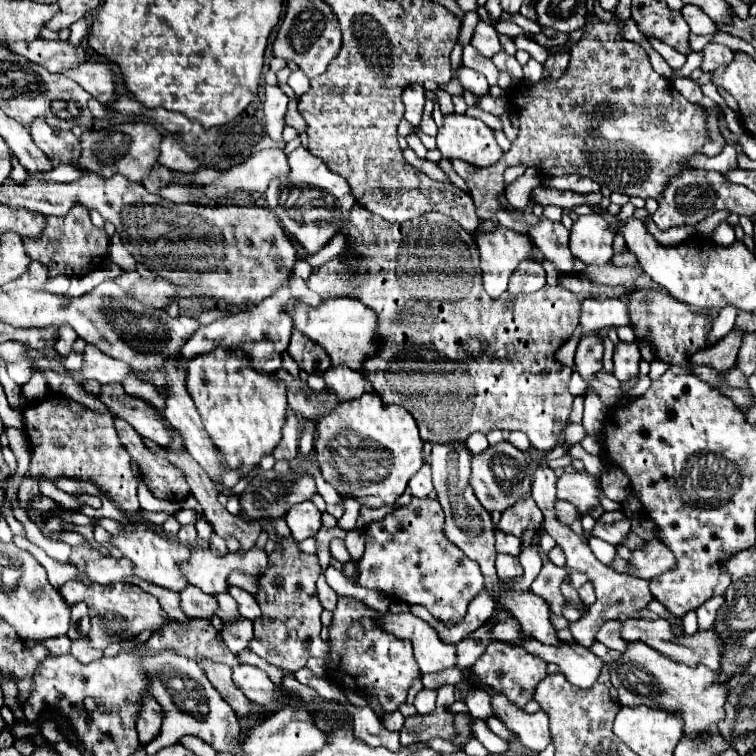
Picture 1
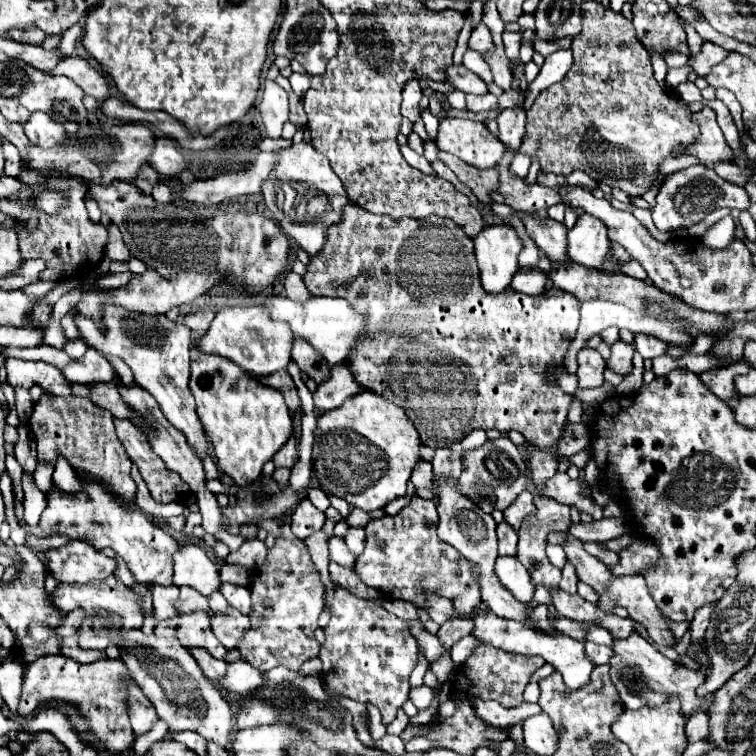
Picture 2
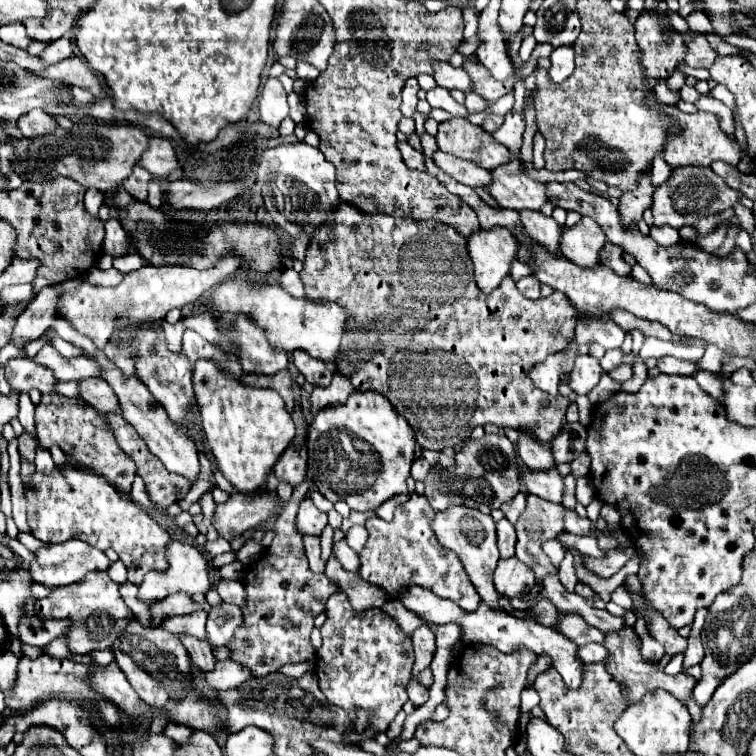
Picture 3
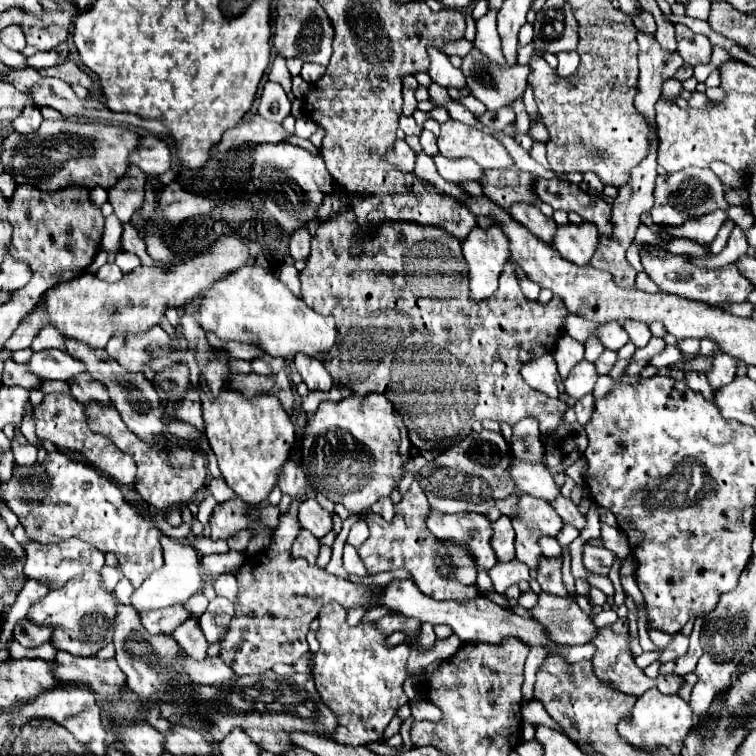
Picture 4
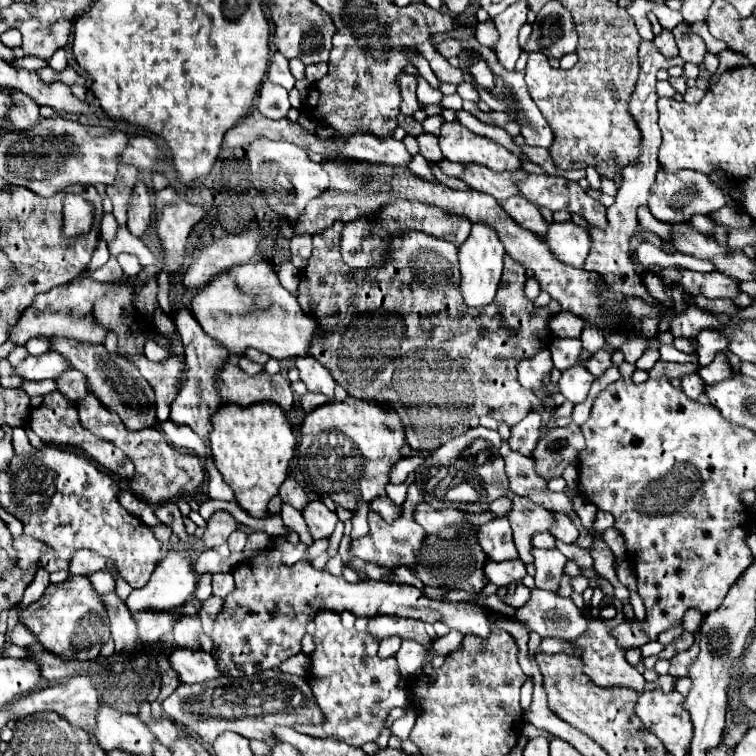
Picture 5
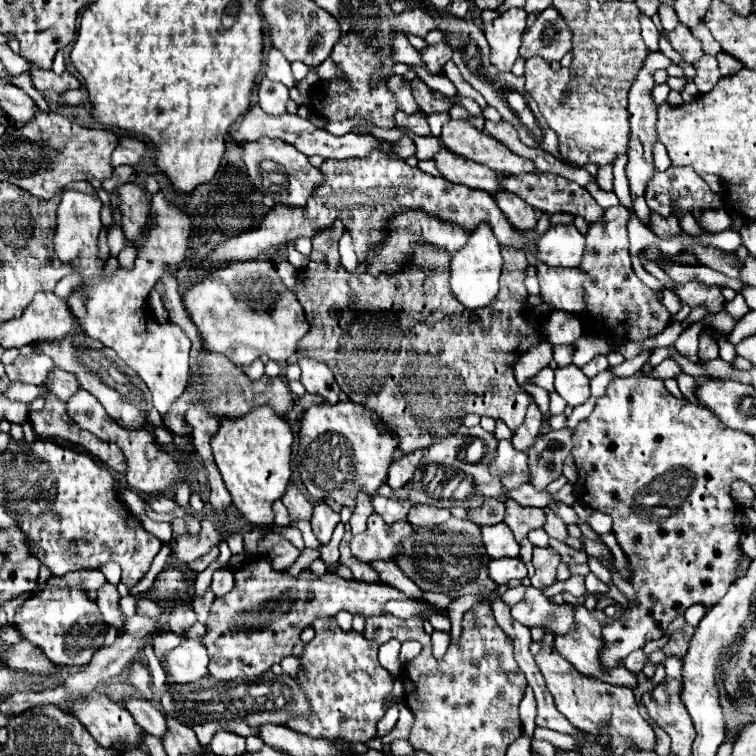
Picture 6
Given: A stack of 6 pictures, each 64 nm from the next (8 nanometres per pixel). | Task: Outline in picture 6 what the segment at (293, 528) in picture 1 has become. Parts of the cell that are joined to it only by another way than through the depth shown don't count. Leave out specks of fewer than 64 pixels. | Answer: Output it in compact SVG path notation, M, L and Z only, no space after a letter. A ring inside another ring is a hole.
M324 502L314 504L314 512L312 512L312 518L310 518L310 524L312 524L312 530L314 530L316 538L322 544L330 542L330 536L332 536L332 532L334 532L338 522L340 522L340 514L332 512L330 506L326 506Z

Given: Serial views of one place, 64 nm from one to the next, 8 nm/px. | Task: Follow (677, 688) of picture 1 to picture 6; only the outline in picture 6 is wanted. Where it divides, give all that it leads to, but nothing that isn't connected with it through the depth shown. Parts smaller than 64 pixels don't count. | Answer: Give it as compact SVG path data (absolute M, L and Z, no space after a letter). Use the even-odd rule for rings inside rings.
M584 606L580 608L574 608L576 612L576 620L580 620L580 628L576 628L576 632L568 632L568 636L556 636L556 642L554 642L554 648L564 654L578 672L582 672L584 676L588 678L594 678L594 680L600 680L600 682L608 682L608 684L620 684L620 686L628 686L628 688L636 688L638 686L638 676L630 670L626 670L624 664L618 664L616 668L612 670L606 670L602 666L602 650L606 648L606 642L602 638L602 624L600 624L600 618L594 616L594 612L586 610Z

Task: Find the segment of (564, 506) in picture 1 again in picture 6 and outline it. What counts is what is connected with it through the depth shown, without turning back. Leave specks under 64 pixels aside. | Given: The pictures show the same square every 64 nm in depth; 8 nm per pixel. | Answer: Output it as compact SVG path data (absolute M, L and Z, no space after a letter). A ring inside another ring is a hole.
M506 500L506 516L504 522L512 528L516 542L522 542L530 530L542 528L546 524L546 514L542 508L530 508L522 506L516 500Z

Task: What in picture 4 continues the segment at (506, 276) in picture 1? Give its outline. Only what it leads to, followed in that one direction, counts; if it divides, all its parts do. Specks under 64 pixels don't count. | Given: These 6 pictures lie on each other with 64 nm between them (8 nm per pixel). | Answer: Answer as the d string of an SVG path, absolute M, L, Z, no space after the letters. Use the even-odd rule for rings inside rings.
M490 226L486 230L474 228L462 242L462 254L470 266L470 296L474 300L484 300L492 296L498 288L498 278L504 270L504 264L510 258L510 240L504 230L500 226Z

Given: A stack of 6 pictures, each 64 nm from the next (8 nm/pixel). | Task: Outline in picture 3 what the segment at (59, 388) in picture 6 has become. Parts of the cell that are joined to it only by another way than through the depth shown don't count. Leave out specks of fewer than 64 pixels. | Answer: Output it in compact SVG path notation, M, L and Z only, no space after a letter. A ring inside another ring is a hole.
M102 378L100 380L84 380L84 382L80 382L80 396L82 396L84 402L92 404L100 412L122 414L120 402L118 402L114 390Z

